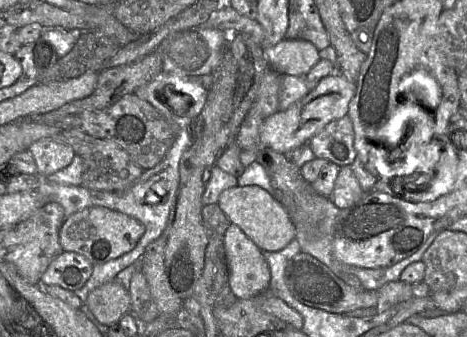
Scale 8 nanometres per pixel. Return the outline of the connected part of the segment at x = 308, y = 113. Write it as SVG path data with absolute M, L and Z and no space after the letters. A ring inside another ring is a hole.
M340 74L323 78L311 91L286 110L268 116L259 130L261 144L276 152L286 154L309 143L329 123L346 116L349 104L356 93L356 83Z

